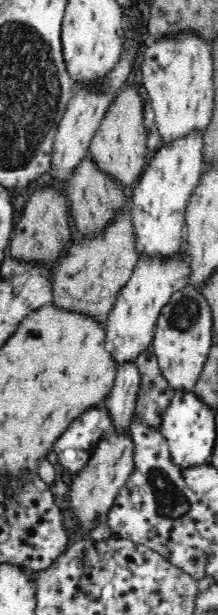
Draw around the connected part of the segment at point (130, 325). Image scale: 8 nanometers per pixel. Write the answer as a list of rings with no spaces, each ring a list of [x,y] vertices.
[[[184,237],[179,250],[175,250],[171,256],[148,256],[141,253],[130,279],[119,291],[115,304],[104,320],[106,342],[111,348],[113,360],[118,364],[136,360],[152,346],[154,328],[163,307],[170,301],[172,294],[190,285],[191,265],[185,242]]]

